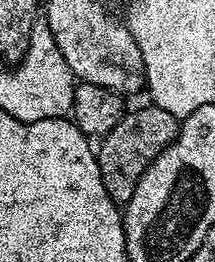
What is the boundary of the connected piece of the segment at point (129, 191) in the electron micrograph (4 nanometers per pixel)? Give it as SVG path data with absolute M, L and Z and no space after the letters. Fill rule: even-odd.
M152 103L145 107L128 110L115 129L105 135L96 148L97 164L103 177L103 187L113 203L124 205L129 203L138 181L147 168L161 155L163 149L177 138L180 131L180 120L165 109L159 109Z

